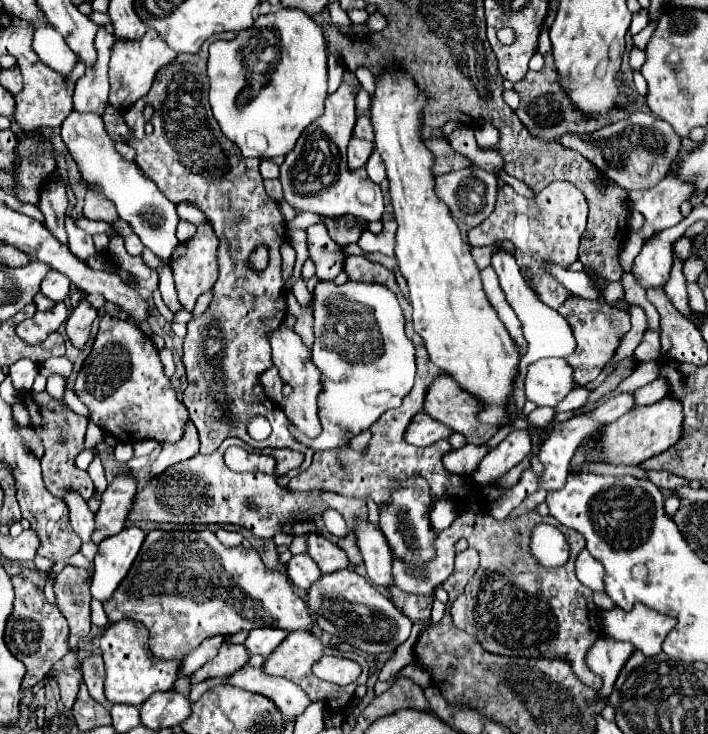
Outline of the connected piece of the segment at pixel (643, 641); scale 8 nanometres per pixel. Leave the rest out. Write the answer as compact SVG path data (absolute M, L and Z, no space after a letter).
M636 604L630 612L624 612L620 608L600 610L598 616L604 634L612 636L614 640L634 644L634 648L638 648L646 656L660 654L664 638L676 626L674 618L656 614L642 604Z

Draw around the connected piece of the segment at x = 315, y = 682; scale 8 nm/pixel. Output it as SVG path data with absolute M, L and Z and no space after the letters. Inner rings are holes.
M294 630L288 634L288 638L268 656L268 660L264 662L264 672L272 674L272 676L282 676L282 678L290 678L294 684L298 684L308 696L310 700L318 700L322 698L326 702L328 708L336 708L336 712L344 710L346 704L352 700L354 696L354 690L358 684L348 684L348 686L338 686L338 684L332 684L332 682L324 682L320 678L314 676L312 672L312 664L316 660L320 660L324 654L332 654L334 650L330 646L324 646L320 642L320 638L316 638L312 632L306 632L306 630Z

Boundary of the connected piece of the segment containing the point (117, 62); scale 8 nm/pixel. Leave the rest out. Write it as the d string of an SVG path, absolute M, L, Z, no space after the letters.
M146 30L146 34L138 40L118 40L112 48L112 58L110 58L110 104L118 110L124 110L132 106L138 96L144 96L152 82L156 72L170 64L178 54L160 38L156 30Z

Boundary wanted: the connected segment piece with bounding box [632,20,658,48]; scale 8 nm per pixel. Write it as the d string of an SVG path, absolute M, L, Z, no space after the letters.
M652 20L652 22L642 30L642 32L638 32L638 34L632 38L632 40L634 40L634 44L636 44L638 48L646 48L646 44L648 44L650 36L652 36L652 34L654 34L654 30L656 30L656 22L658 22L658 20Z

